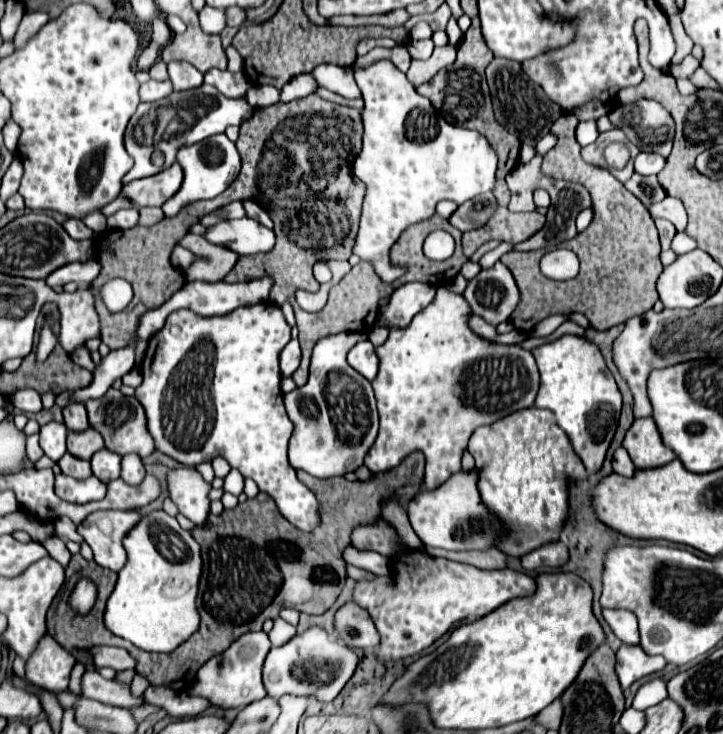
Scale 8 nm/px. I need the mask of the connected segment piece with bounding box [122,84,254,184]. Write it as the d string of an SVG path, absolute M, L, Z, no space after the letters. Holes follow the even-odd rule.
M202 84L200 88L186 90L186 92L172 92L166 100L158 100L154 104L140 104L136 114L130 118L130 126L126 128L124 136L124 146L128 154L134 158L132 170L124 176L124 184L138 180L138 178L148 178L154 176L166 168L170 168L176 162L176 154L182 146L192 146L196 142L202 142L214 134L226 132L228 126L240 126L242 122L250 120L254 114L254 108L244 100L244 98L226 98L220 94L216 88ZM148 128L158 128L162 132L162 138L158 140L160 134L154 134ZM160 150L164 154L164 164L154 166L152 164L152 154Z

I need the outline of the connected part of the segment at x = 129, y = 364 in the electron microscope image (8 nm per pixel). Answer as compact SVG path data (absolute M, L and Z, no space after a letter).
M130 344L122 350L110 350L110 354L104 356L102 362L96 366L96 376L94 376L92 384L88 388L76 390L70 398L70 402L86 404L88 400L102 398L110 390L114 380L122 378L126 372L130 372L134 368L134 348L136 348L136 344Z

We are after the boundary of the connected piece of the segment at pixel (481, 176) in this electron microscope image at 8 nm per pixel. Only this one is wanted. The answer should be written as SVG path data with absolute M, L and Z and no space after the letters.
M378 60L364 68L354 68L354 80L364 96L364 146L354 162L352 174L366 186L354 254L358 254L362 260L370 260L380 278L392 284L394 280L398 280L398 276L406 272L404 267L394 266L388 260L388 250L400 238L400 234L408 226L432 218L434 208L440 200L464 204L466 200L472 200L478 194L492 192L496 182L496 166L488 162L488 140L480 132L448 124L440 116L440 112L430 104L430 100L420 96L406 78L406 74L402 74L390 60Z

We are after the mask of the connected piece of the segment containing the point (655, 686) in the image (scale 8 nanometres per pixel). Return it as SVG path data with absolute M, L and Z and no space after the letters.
M654 678L654 680L646 682L646 684L638 690L638 694L634 696L632 708L636 708L636 710L646 710L646 708L650 708L650 706L660 704L666 696L668 696L668 694L666 694L666 682L660 680L660 678Z

